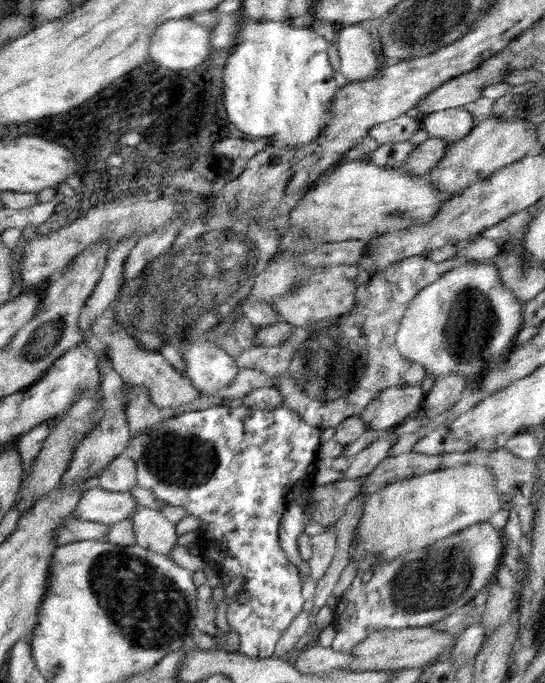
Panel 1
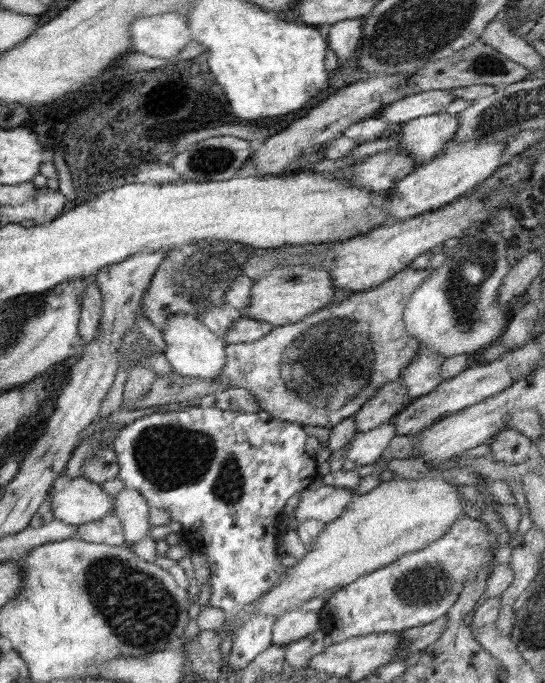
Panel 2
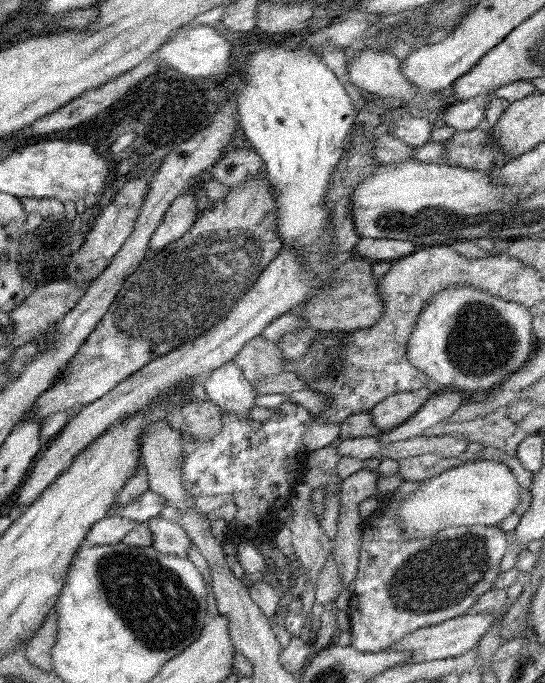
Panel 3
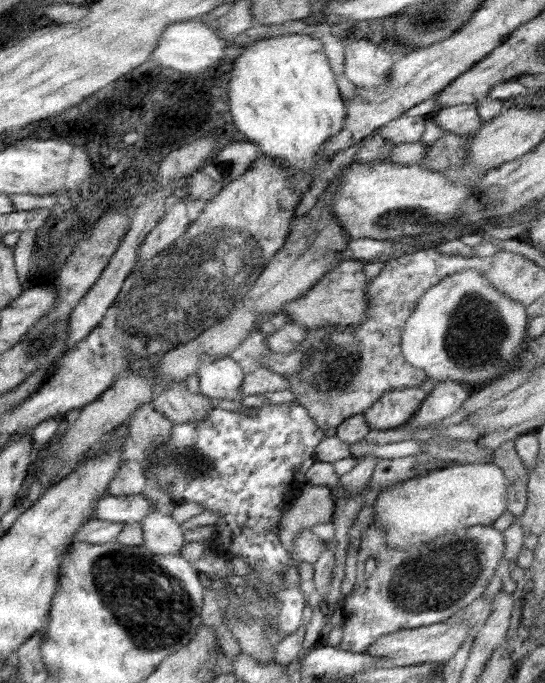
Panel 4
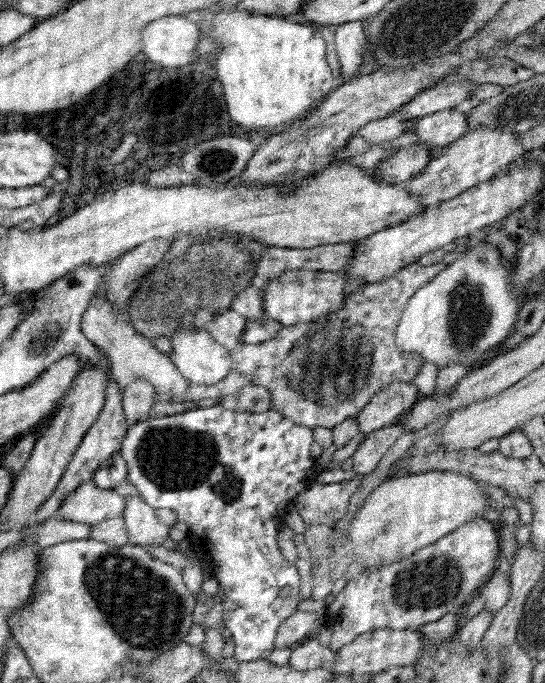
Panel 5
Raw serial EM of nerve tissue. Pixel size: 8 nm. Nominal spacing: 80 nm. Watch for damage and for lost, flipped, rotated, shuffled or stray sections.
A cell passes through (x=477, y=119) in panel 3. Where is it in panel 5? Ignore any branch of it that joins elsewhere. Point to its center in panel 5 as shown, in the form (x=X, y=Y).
(x=439, y=131)

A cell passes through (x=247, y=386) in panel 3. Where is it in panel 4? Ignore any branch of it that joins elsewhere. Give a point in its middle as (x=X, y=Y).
(x=223, y=378)

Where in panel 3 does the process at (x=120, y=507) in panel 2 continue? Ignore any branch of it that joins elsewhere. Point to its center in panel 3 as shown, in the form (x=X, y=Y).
(x=168, y=537)

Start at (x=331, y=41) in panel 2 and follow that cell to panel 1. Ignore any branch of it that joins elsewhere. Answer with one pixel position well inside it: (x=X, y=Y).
(x=358, y=62)

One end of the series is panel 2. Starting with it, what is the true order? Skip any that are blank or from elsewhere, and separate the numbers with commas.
2, 5, 1, 4, 3

